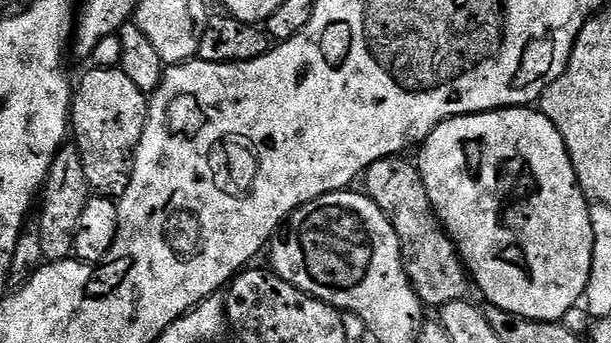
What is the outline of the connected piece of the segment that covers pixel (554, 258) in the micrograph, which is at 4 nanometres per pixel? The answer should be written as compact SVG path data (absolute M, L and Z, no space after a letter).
M505 108L490 110L482 114L463 114L461 118L447 118L433 128L431 134L424 139L420 150L418 169L426 184L426 192L430 196L430 204L436 213L436 219L452 238L456 251L460 253L465 271L470 272L471 281L485 295L487 301L507 314L522 316L539 322L559 322L587 295L588 281L592 271L592 249L594 248L594 228L592 227L592 212L588 197L576 179L574 164L566 152L566 144L554 128L554 124L546 115L536 108Z

